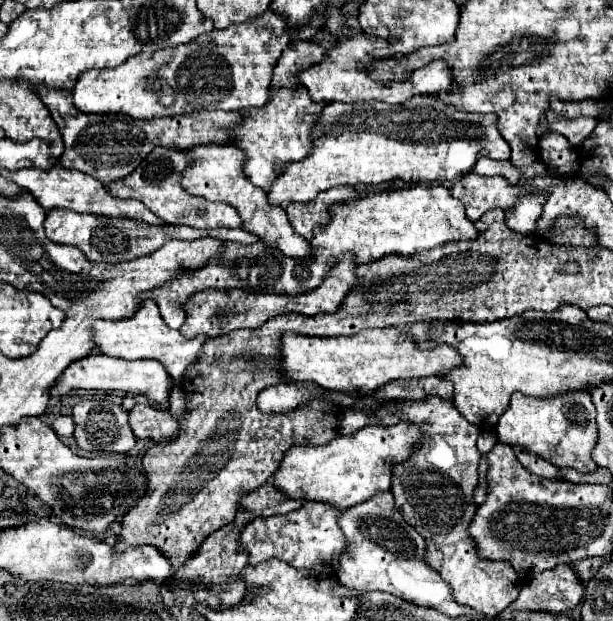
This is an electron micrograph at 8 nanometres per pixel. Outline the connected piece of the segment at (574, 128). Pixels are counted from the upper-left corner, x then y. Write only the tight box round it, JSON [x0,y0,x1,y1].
[545,110,597,144]

